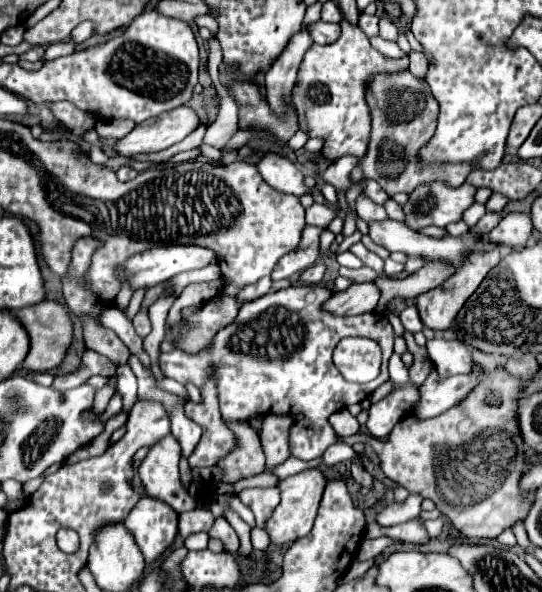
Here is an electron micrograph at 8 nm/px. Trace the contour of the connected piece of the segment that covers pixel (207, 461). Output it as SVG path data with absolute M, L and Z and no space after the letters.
M206 382L200 392L204 404L194 404L194 402L186 404L186 416L190 416L204 430L188 462L190 466L214 466L236 448L238 440L234 432L220 418L214 382Z

